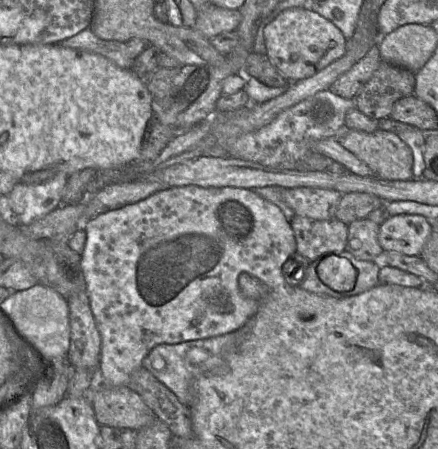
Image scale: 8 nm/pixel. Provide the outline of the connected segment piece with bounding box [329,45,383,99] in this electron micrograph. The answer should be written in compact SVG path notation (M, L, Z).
M374 45L359 62L341 75L329 90L343 98L354 98L383 61L379 46Z

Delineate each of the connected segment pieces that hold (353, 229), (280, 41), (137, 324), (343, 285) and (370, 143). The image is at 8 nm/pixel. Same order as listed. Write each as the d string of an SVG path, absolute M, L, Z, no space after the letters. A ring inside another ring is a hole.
M368 218L348 225L346 249L363 261L379 261L383 248L378 243L379 225Z
M288 8L280 12L263 29L266 55L281 74L291 82L317 74L346 52L347 39L330 20L305 8Z
M185 185L185 186L177 186L168 189L164 189L159 191L146 199L143 199L139 202L126 205L124 207L109 210L107 212L101 213L95 218L89 220L84 226L83 230L86 233L86 244L85 248L80 255L81 257L81 268L84 274L85 282L86 282L86 294L89 298L90 308L95 318L97 327L99 329L101 335L101 353L100 353L100 362L98 366L98 373L99 373L99 384L101 386L106 387L119 387L119 386L128 386L130 374L137 368L143 366L143 360L148 355L148 353L157 345L159 344L178 344L181 342L191 341L191 340L198 340L198 339L205 339L210 337L215 337L219 335L223 335L229 332L234 332L241 327L243 327L247 322L256 315L260 302L251 298L246 297L239 288L238 285L238 278L242 273L249 274L253 277L256 277L260 281L262 281L265 285L267 285L272 290L279 290L280 288L284 288L285 286L290 286L285 281L285 278L282 273L283 264L286 260L296 252L296 239L291 227L290 221L285 217L282 213L281 209L277 207L275 204L271 203L270 201L266 200L262 196L260 196L257 192L253 189L247 188L237 188L237 187L202 187L198 185Z
M327 255L318 263L317 275L333 291L346 293L355 286L357 271L348 259Z
M342 126L339 129L339 136L336 138L345 149L369 166L374 173L374 177L394 181L409 181L414 178L412 151L396 133L382 130L366 133Z

